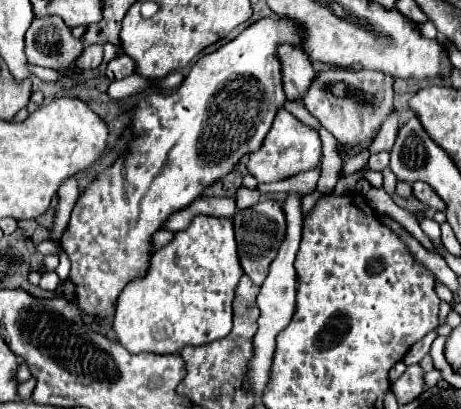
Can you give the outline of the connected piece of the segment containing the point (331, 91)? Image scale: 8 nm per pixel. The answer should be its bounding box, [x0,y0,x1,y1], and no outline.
[304,70,394,148]

